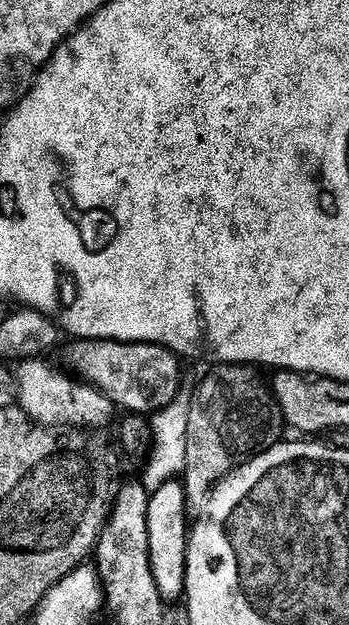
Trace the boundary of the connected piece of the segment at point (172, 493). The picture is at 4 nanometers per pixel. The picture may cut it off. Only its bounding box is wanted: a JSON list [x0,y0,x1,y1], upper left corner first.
[147,479,191,603]

